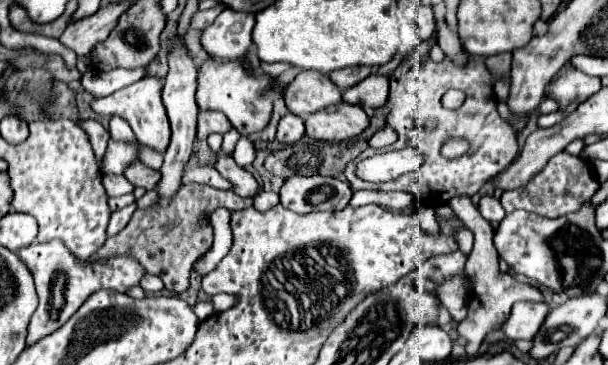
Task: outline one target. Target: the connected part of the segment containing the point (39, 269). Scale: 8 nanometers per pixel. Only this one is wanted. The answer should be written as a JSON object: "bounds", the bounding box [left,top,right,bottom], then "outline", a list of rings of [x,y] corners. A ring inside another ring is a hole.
{"bounds":[20,240,146,346],"outline":[[[50,240],[46,244],[34,242],[20,250],[20,258],[26,262],[28,270],[34,276],[36,292],[40,298],[40,304],[30,320],[28,326],[28,340],[26,344],[32,346],[40,338],[52,334],[62,324],[70,320],[70,316],[88,300],[90,294],[98,290],[114,290],[114,292],[126,292],[132,286],[138,286],[140,278],[146,274],[140,262],[132,256],[110,256],[100,258],[96,262],[80,260],[76,254],[72,254],[62,240]]]}

